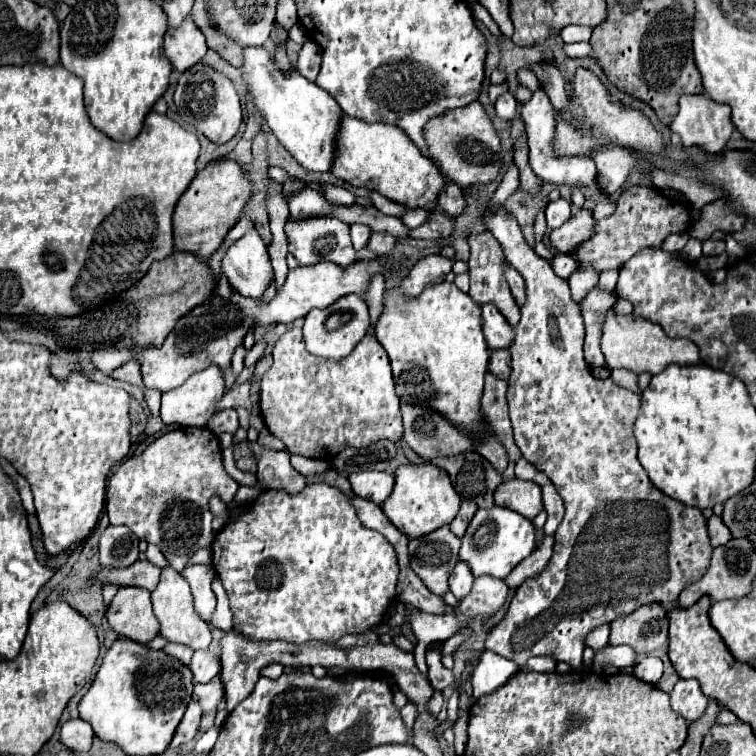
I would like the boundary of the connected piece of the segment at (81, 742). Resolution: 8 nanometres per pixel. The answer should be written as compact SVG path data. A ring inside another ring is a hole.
M70 719L60 729L60 741L74 753L88 751L92 745L92 739L94 739L92 727L82 719Z

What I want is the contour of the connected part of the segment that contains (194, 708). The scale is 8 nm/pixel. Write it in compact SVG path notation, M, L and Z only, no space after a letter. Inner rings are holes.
M192 699L192 701L188 703L188 709L186 709L186 713L184 713L184 717L182 717L182 721L180 721L176 733L174 733L174 739L172 739L170 747L176 749L176 747L180 747L180 745L190 743L190 741L196 737L196 733L198 733L198 723L200 723L200 719L202 719L200 705L196 703L196 699Z

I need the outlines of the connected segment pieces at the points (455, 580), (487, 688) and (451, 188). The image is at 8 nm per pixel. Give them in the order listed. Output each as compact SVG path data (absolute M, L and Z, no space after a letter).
M458 561L450 575L450 591L456 595L456 599L462 599L470 591L472 581L474 581L474 575L470 571L470 565L466 561Z
M484 651L478 665L472 671L472 685L474 685L474 699L492 693L494 689L502 687L512 673L516 673L516 663L492 653Z
M444 183L444 191L438 197L438 205L448 213L448 215L460 215L464 209L464 199L462 191L456 189L456 185Z

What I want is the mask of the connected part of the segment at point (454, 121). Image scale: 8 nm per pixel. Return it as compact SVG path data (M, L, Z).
M478 101L468 103L468 107L446 109L444 113L428 119L428 123L424 125L424 141L430 157L438 163L444 179L460 187L492 181L502 165L498 133Z

